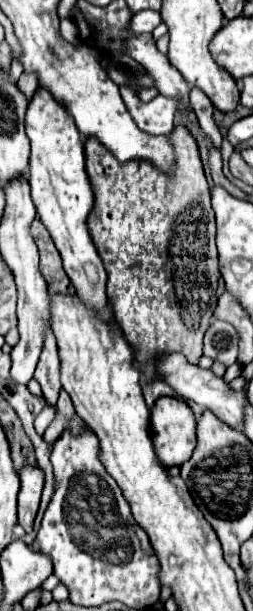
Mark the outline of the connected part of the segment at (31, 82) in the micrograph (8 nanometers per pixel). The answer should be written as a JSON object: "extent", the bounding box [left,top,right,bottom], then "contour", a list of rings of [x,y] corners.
{"extent":[17,72,37,100],"contour":[[[25,72],[21,74],[21,78],[19,78],[19,82],[17,82],[17,86],[19,86],[19,90],[27,96],[27,100],[31,100],[31,96],[35,94],[35,90],[37,90],[37,76],[25,76]]]}

